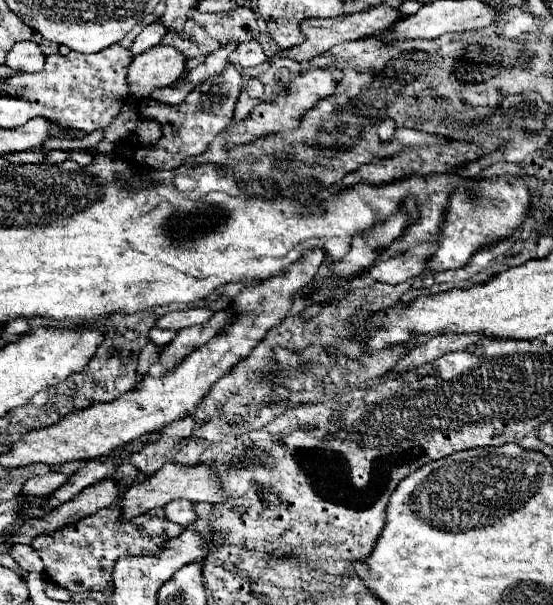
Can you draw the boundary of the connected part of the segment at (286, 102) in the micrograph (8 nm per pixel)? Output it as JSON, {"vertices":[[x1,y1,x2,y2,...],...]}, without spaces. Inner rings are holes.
{"vertices":[[309,70,309,72,301,72,295,80,289,82,289,94,283,96,283,98,273,98,271,102,263,102,259,104,251,116,229,128,229,138,227,138,227,146,237,146,237,144,245,144,253,138,259,138,259,136,267,136,267,134,277,134,277,132,283,132,283,130,291,130,291,128,297,128,299,126,299,118,311,110,315,106,315,102,319,98,325,98,329,94,333,94,335,90,335,84,341,80,341,72,339,70]]}

